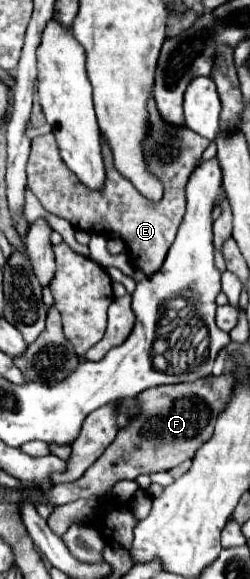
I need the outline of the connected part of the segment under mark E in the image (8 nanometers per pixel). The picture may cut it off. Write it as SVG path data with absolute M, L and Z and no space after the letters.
M154 99L150 109L152 109L152 129L150 139L144 145L148 153L148 169L152 169L152 173L156 173L156 177L160 177L164 185L164 201L156 205L152 205L152 201L144 201L144 197L136 193L134 185L130 185L130 181L124 181L124 177L116 173L112 165L112 153L104 141L102 141L104 161L108 161L110 167L104 193L90 193L90 189L84 189L84 185L80 185L80 181L72 177L72 171L64 165L64 161L60 161L60 153L56 149L56 139L52 137L52 133L38 135L32 139L32 153L26 169L28 189L38 197L38 201L44 205L46 211L70 221L74 229L82 229L88 233L90 231L120 233L126 249L130 249L130 259L134 267L138 267L144 273L154 273L164 263L164 257L170 245L174 243L174 237L186 211L186 191L184 191L186 183L190 179L196 161L210 145L208 139L200 137L198 133L192 133L188 127L168 129L168 125L164 125L164 121L160 121L160 115L156 113Z

